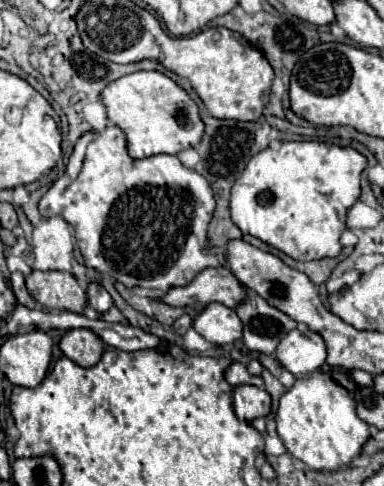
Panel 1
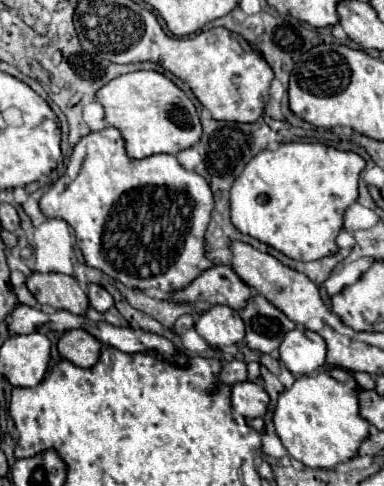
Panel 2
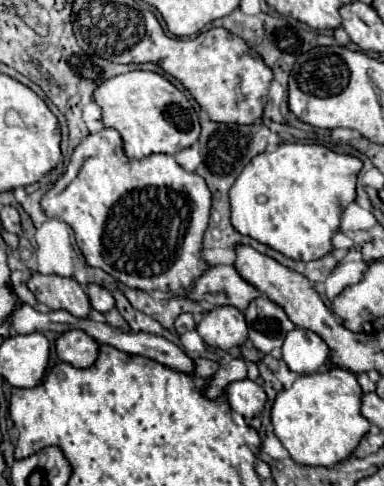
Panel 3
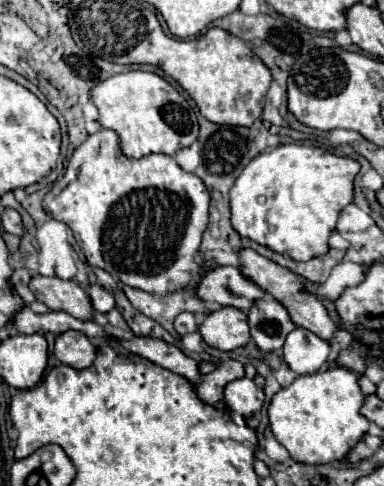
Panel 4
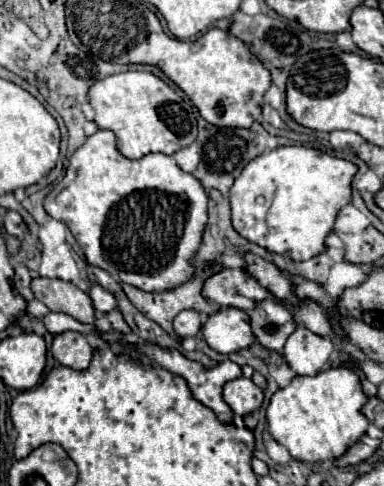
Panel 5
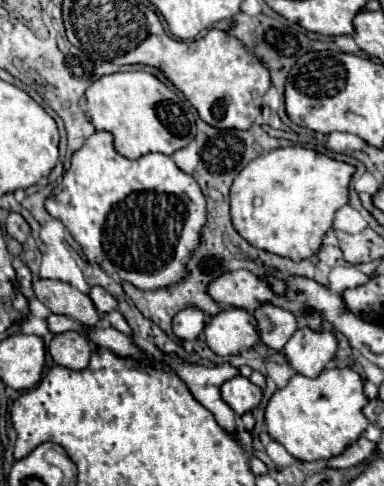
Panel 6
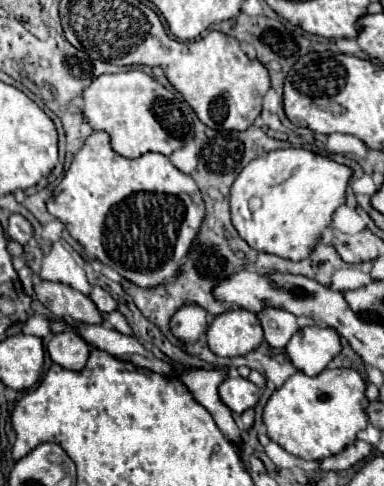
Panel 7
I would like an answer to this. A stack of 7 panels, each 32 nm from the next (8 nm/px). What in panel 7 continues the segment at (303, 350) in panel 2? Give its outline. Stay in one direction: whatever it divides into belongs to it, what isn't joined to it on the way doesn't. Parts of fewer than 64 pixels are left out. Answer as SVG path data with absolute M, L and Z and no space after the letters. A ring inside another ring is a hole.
M318 326L300 328L286 346L286 354L290 356L292 364L308 376L320 374L328 362L340 354L340 350L340 334L334 328Z

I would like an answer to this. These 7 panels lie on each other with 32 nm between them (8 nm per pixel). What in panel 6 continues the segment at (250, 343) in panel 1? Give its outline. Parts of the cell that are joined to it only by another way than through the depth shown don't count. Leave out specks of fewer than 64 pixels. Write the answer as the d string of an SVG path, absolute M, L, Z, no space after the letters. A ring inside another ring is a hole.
M264 304L254 312L258 320L258 330L262 334L262 342L274 350L282 350L290 336L298 330L296 316L288 310L282 310L272 304Z

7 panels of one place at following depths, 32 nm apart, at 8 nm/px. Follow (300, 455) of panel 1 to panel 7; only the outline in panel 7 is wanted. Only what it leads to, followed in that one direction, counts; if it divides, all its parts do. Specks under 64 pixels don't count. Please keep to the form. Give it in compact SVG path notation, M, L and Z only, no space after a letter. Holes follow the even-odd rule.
M324 368L318 376L296 372L278 388L264 406L264 424L270 440L286 452L304 460L324 460L354 444L356 434L366 428L368 398L366 382L352 368Z

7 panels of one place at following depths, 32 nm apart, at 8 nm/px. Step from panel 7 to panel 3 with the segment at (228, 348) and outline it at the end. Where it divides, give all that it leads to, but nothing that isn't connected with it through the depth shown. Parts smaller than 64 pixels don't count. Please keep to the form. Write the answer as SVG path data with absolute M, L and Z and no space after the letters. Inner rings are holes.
M220 306L208 312L196 326L198 334L212 348L228 350L248 340L248 326L244 314L232 306Z

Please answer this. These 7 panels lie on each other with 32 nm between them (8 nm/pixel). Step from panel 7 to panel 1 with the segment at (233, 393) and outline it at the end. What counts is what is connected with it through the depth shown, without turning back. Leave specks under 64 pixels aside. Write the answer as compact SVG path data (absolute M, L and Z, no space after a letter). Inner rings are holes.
M244 384L234 388L232 406L236 416L242 420L254 420L260 416L266 416L270 412L270 394L258 386Z

